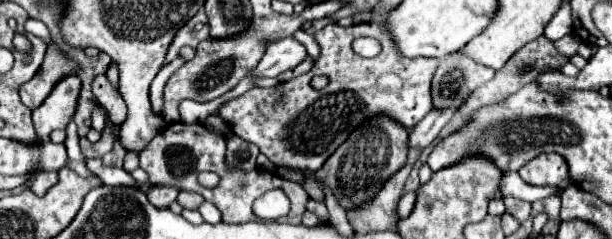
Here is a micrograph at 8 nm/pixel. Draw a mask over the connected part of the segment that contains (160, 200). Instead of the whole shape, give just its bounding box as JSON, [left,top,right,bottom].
[147,186,179,208]

